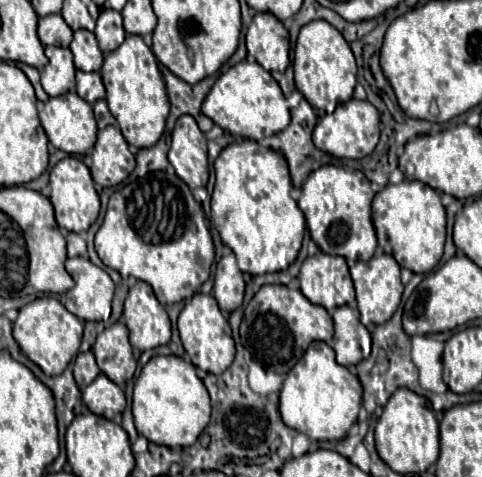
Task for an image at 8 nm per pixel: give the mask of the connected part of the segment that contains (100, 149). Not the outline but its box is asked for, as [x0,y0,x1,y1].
[90,126,134,186]

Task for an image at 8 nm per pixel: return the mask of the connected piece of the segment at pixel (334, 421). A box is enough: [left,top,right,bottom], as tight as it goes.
[280,342,362,440]

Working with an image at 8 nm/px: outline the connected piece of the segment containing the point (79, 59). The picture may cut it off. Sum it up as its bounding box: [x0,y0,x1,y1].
[70,30,102,72]

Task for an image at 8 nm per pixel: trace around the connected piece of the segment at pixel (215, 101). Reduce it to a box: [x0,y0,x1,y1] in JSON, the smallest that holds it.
[202,60,290,140]

